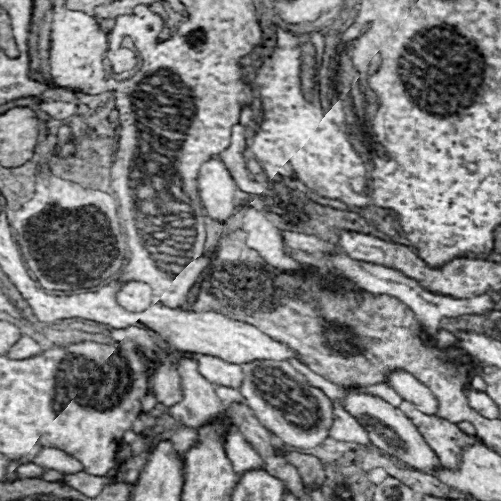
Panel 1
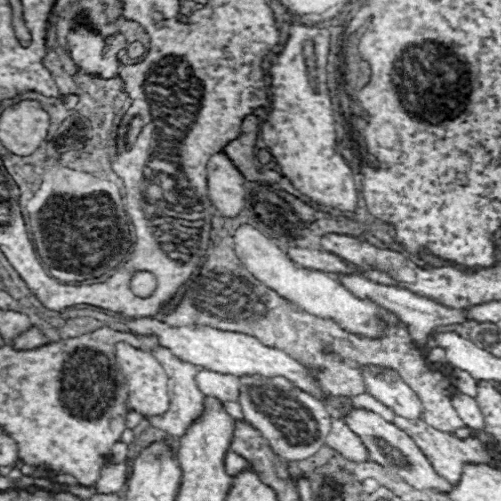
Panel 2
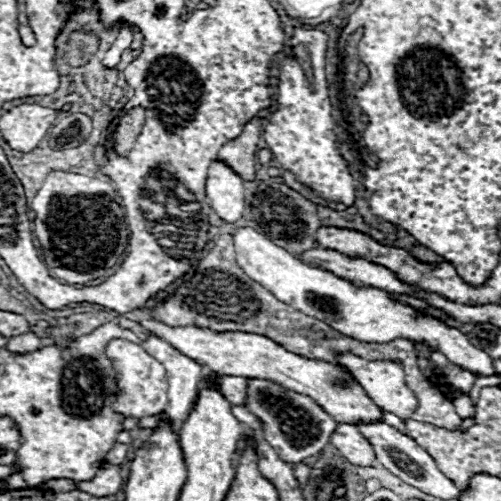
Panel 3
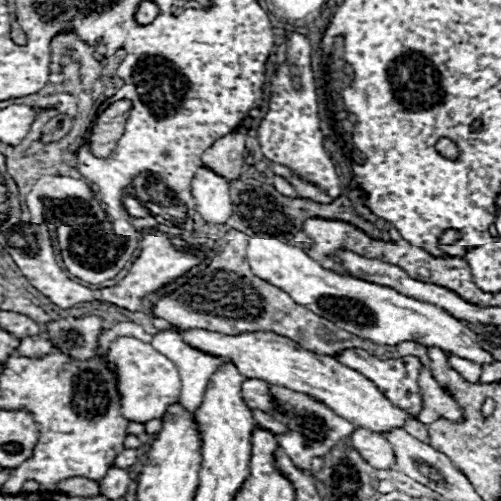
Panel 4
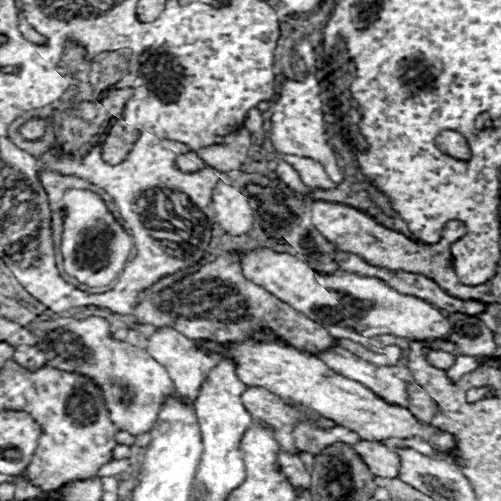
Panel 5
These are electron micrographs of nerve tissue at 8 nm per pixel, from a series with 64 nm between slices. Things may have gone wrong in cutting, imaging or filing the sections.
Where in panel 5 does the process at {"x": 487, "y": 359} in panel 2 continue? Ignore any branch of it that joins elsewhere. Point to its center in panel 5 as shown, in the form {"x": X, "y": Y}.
{"x": 368, "y": 307}

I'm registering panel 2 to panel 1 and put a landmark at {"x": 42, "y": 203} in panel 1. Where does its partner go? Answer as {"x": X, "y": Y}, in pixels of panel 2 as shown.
{"x": 51, "y": 192}

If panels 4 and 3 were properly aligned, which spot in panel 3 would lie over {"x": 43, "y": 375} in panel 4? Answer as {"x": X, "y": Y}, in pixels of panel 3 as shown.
{"x": 30, "y": 374}

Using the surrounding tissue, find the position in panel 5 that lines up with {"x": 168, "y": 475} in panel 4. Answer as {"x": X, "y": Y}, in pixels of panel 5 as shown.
{"x": 163, "y": 482}

